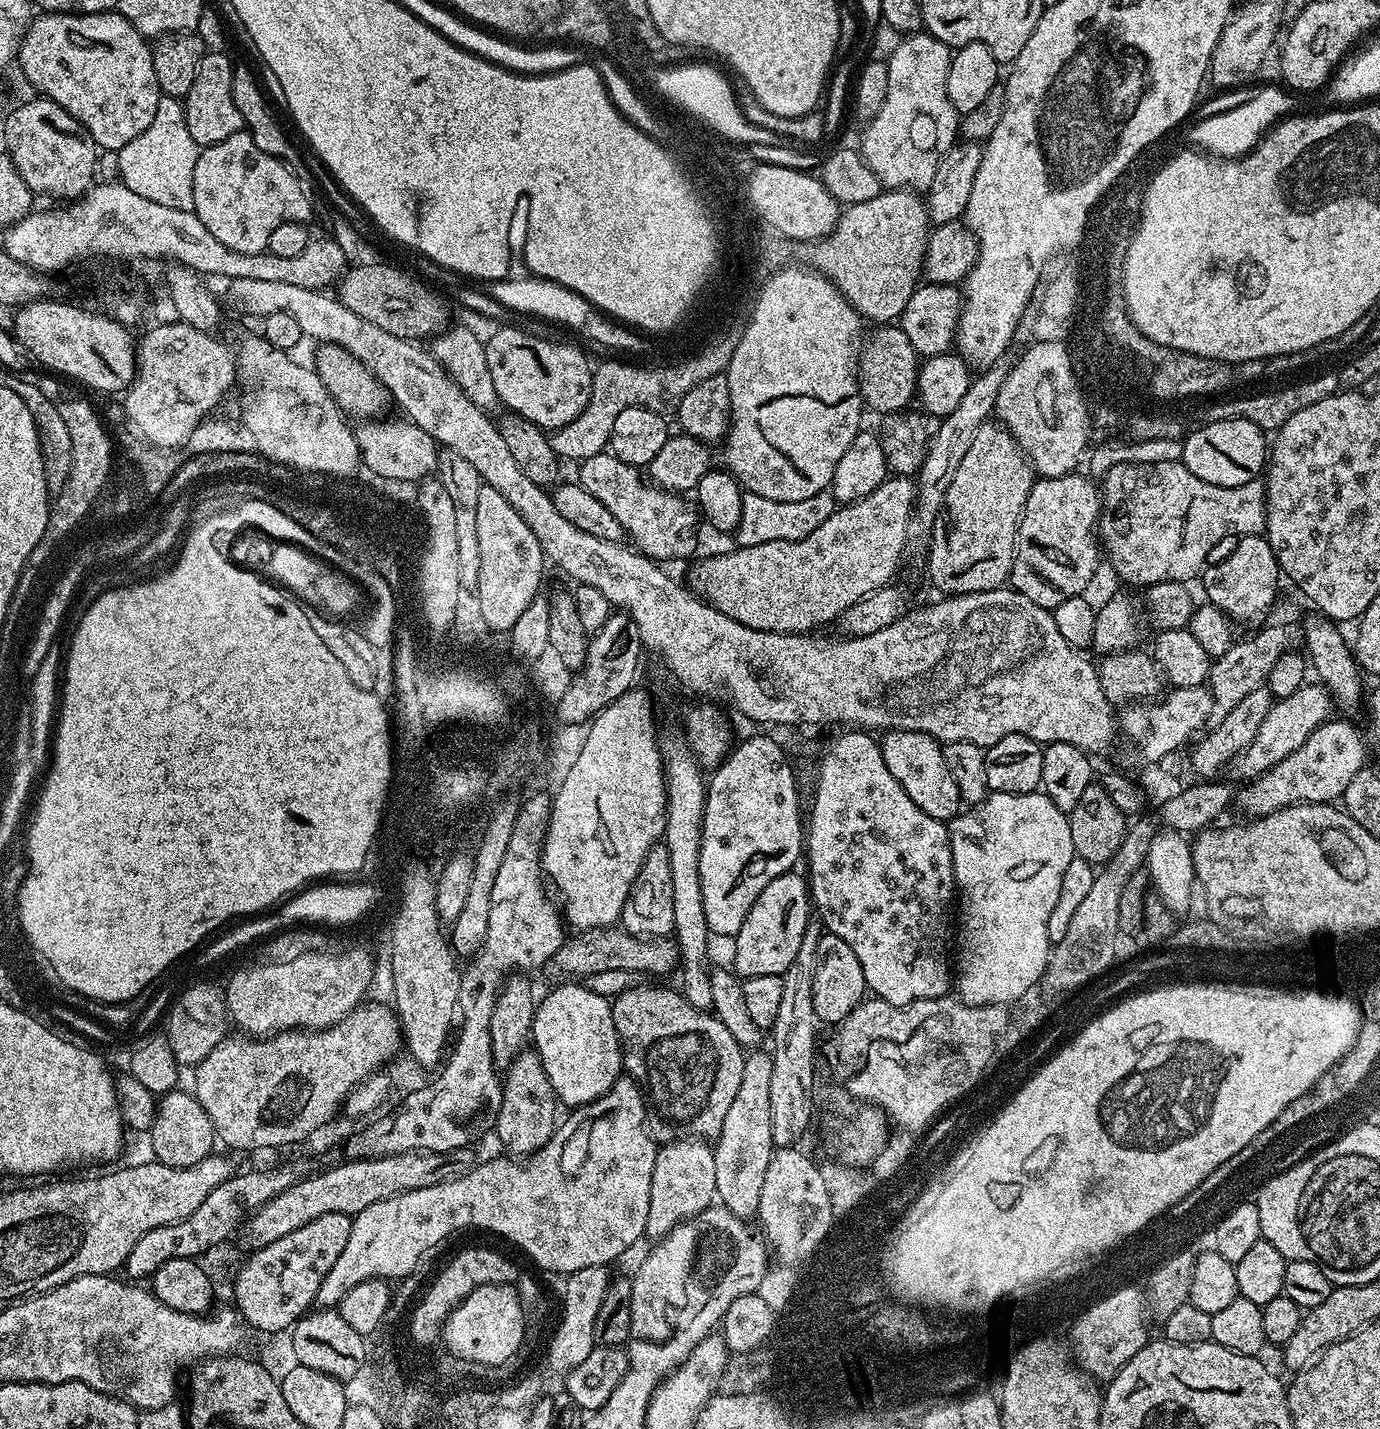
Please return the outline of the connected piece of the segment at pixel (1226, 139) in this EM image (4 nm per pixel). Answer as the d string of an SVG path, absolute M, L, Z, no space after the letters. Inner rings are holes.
M1276 84L1264 86L1264 89L1257 89L1254 98L1245 102L1242 106L1216 116L1200 118L1190 132L1190 138L1195 143L1193 145L1207 155L1212 155L1217 159L1239 159L1247 155L1260 143L1264 133L1269 131L1280 119L1290 116L1297 109L1295 108L1295 98L1297 99L1297 97L1292 95L1287 89L1278 87L1280 86Z

